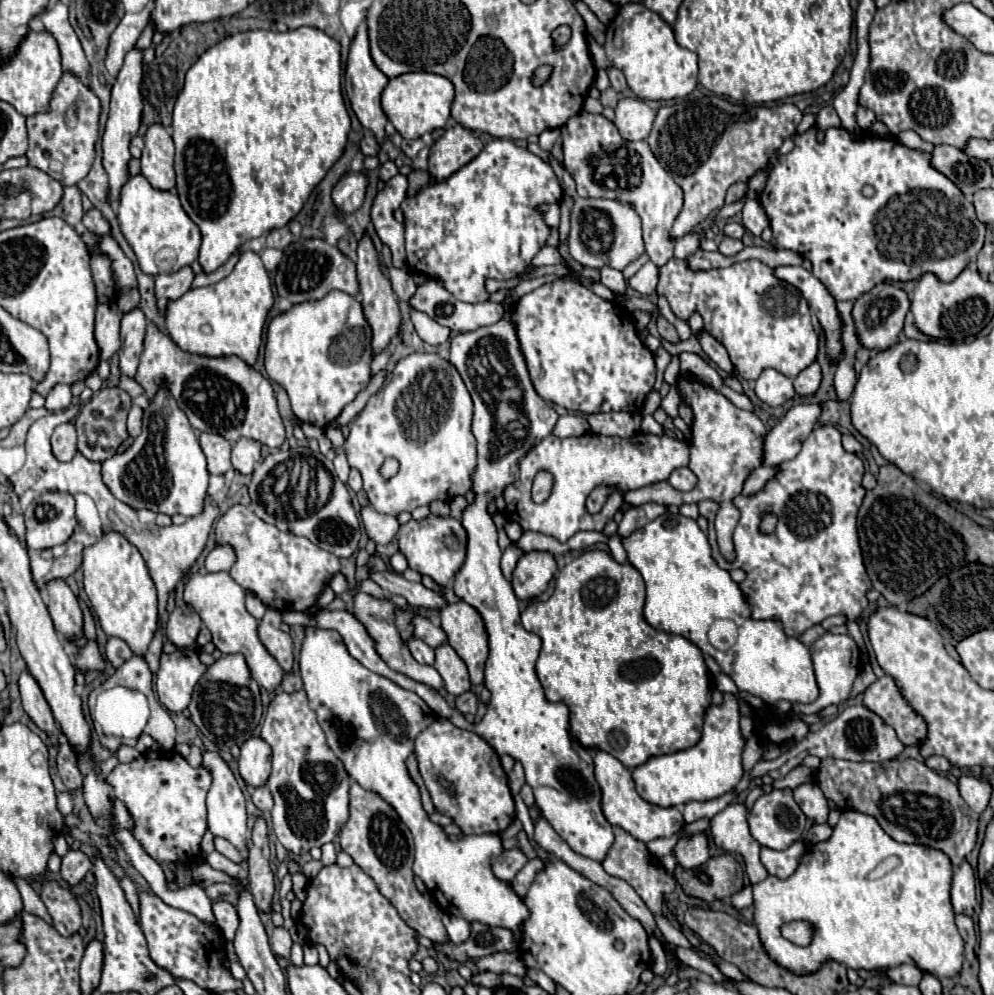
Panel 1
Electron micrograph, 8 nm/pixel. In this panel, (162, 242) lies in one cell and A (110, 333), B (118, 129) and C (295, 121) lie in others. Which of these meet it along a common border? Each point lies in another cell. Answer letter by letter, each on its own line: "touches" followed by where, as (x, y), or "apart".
A: apart
B: touches (122, 187)
C: touches (191, 221)

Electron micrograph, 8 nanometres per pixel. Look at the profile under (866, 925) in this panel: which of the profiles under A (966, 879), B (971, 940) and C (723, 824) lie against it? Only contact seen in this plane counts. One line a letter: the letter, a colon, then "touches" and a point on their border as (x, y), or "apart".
A: touches (950, 892)
B: touches (960, 936)
C: touches (760, 881)

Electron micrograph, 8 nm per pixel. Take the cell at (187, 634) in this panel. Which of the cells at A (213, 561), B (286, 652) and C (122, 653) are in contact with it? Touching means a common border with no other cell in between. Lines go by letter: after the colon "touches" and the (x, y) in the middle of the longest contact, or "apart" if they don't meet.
A: apart
B: apart
C: apart

